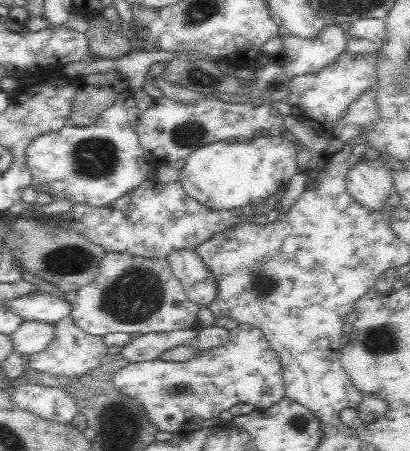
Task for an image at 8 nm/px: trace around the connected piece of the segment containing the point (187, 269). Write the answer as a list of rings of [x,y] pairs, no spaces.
[[[176,250],[166,260],[192,304],[206,308],[214,302],[218,296],[218,279],[196,251]]]

